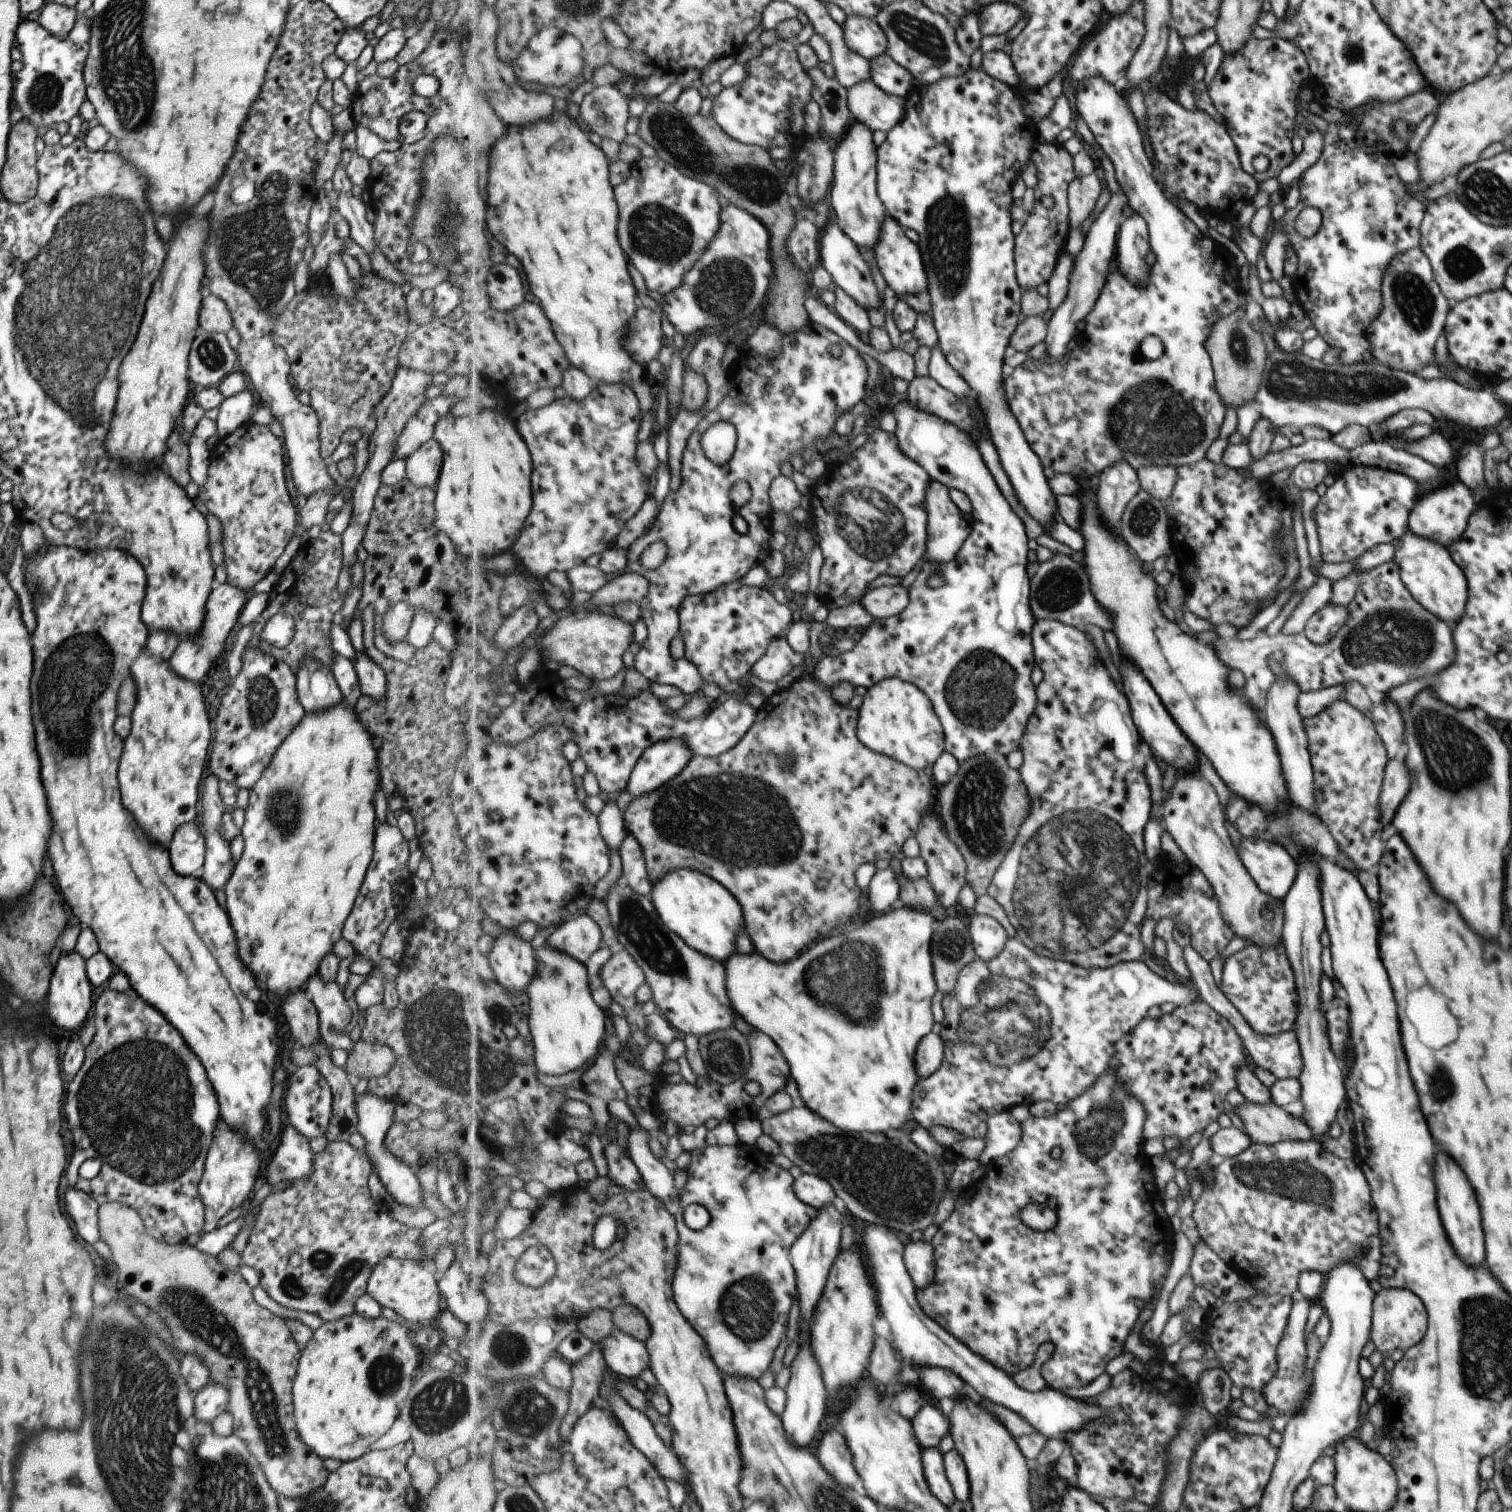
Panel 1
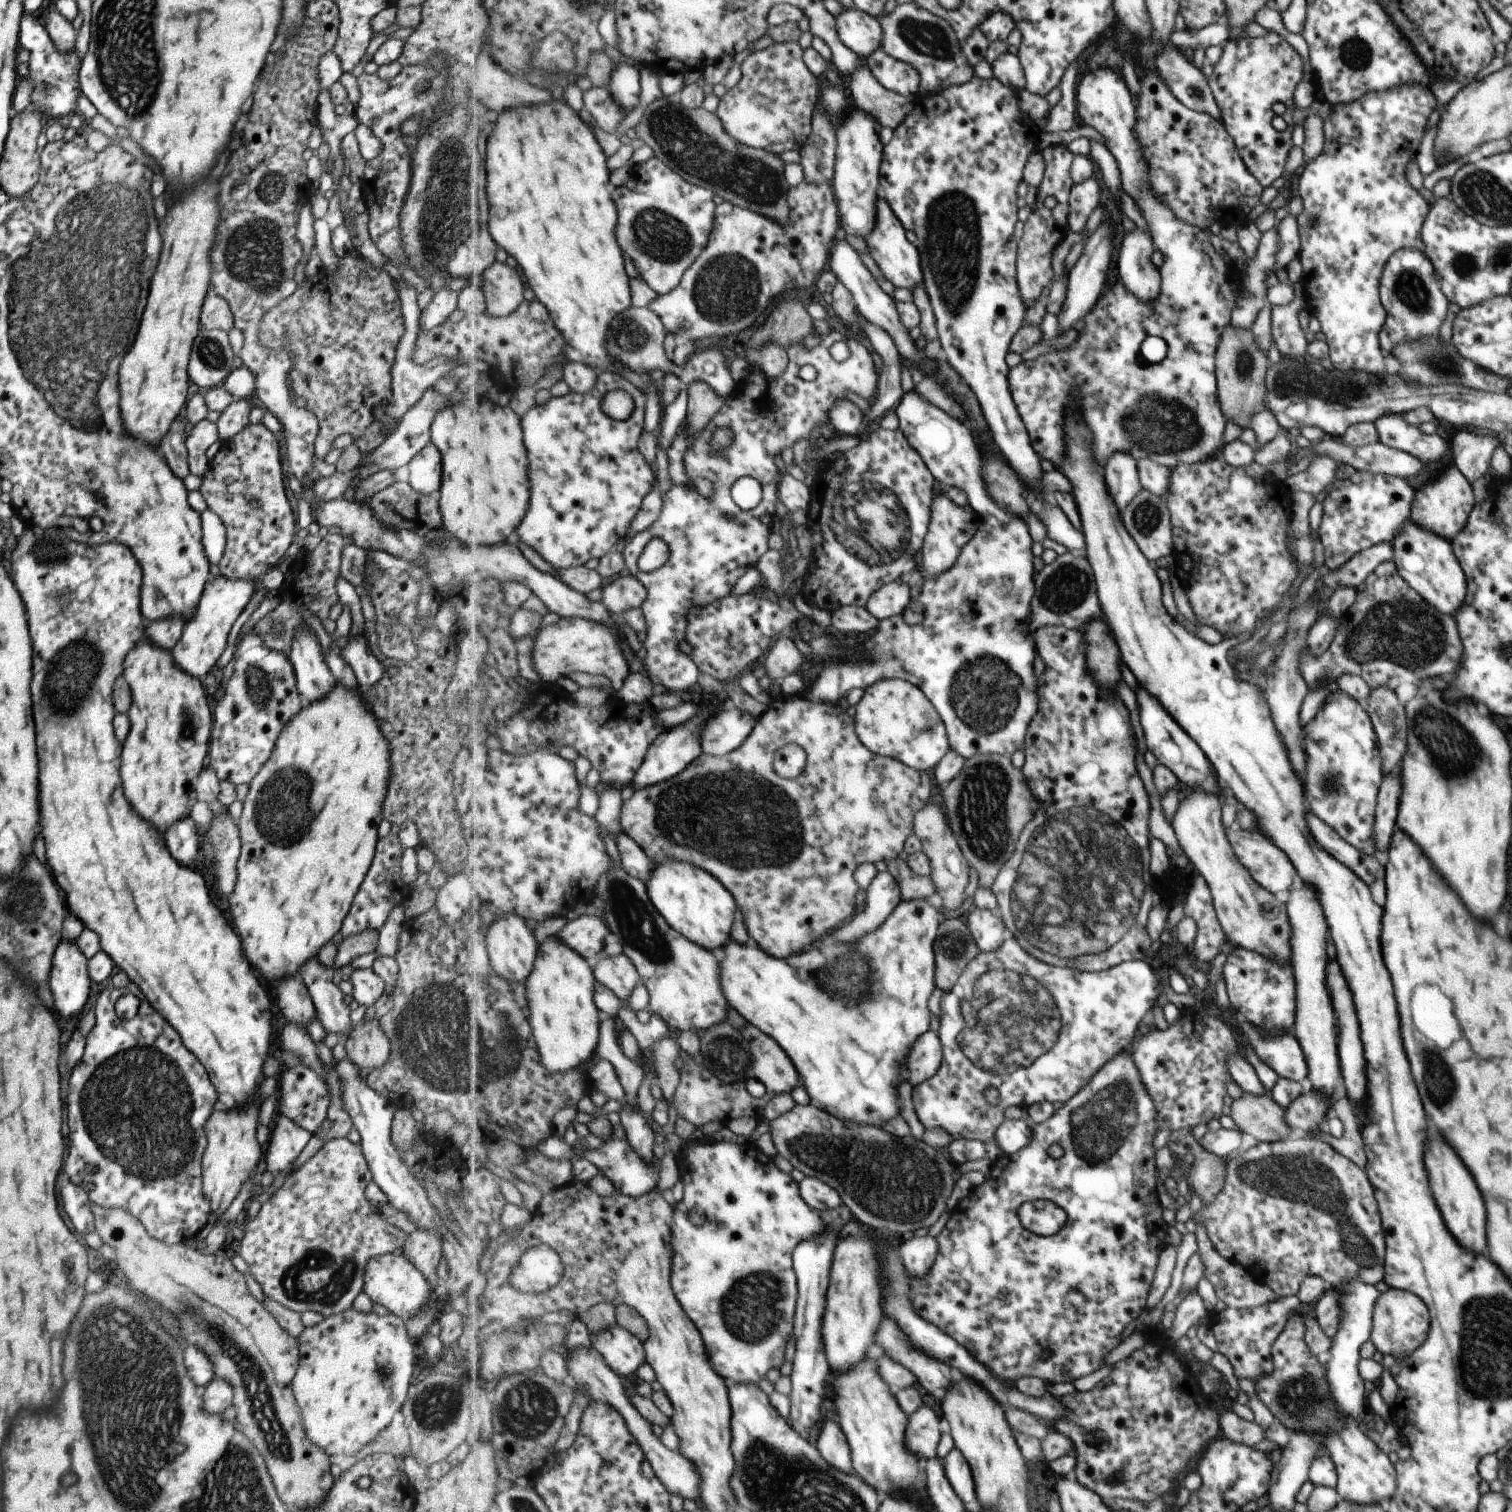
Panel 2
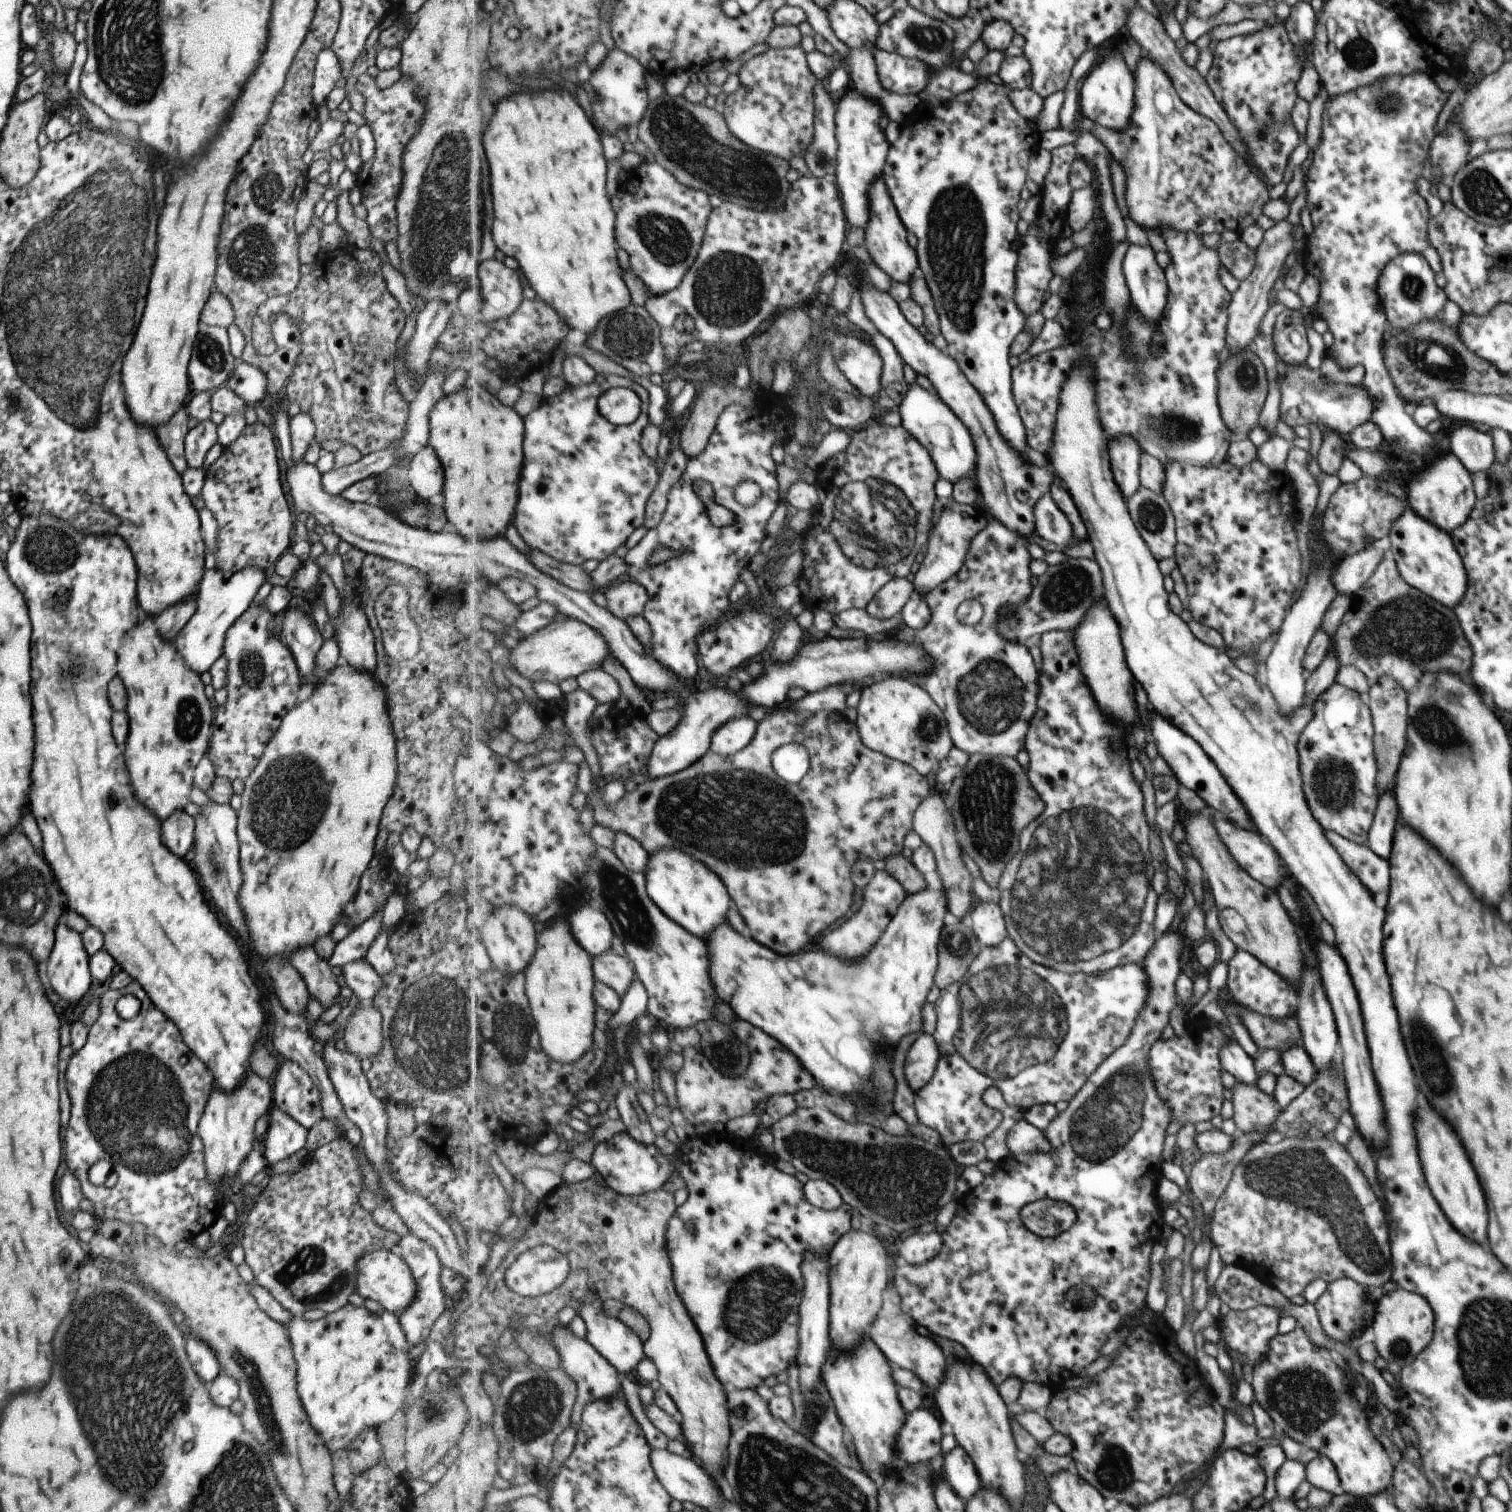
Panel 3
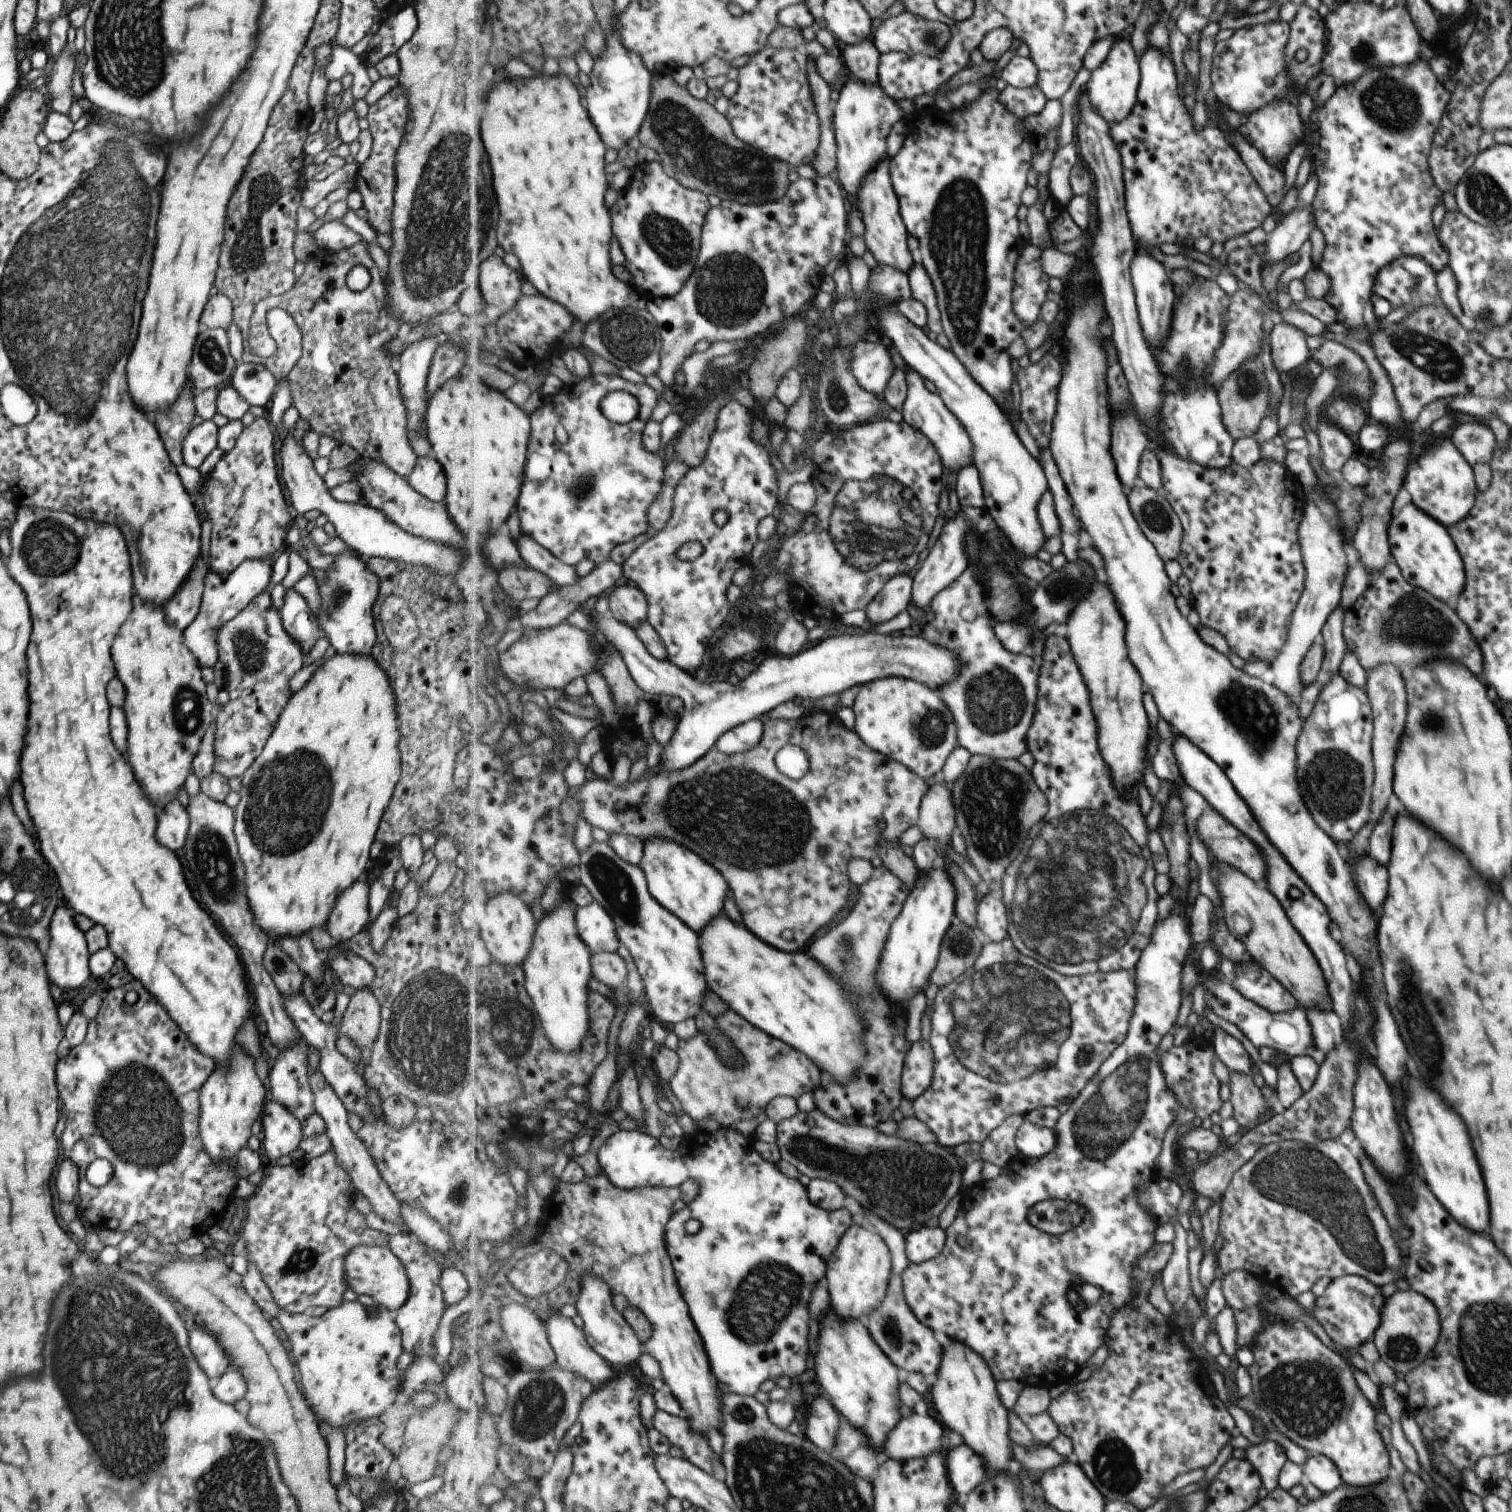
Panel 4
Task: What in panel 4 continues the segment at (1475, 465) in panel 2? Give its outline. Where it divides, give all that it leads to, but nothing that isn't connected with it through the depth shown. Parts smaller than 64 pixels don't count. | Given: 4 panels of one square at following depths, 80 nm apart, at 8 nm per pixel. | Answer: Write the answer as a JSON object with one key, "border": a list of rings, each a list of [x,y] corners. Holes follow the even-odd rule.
{"border":[[[1471,420],[1454,428],[1449,439],[1469,464],[1488,463],[1496,442],[1491,429],[1484,422]]]}

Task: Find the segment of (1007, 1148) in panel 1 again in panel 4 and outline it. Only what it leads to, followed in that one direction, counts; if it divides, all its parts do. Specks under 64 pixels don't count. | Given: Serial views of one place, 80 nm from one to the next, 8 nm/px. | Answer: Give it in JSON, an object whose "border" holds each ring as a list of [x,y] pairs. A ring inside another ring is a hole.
{"border":[[[1026,1120],[1018,1130],[1016,1143],[1022,1156],[1043,1158],[1058,1147],[1058,1132]]]}

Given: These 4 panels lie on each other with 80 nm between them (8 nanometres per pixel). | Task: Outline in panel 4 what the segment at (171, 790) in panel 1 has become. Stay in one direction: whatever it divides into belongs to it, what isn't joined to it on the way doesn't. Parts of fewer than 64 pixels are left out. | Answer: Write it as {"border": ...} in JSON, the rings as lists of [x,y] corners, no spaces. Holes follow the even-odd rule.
{"border":[[[137,596],[131,598],[131,614],[127,614],[125,622],[115,634],[111,644],[111,658],[115,664],[115,678],[123,682],[125,688],[125,712],[127,762],[133,768],[146,799],[161,808],[175,795],[183,784],[185,775],[191,770],[191,761],[199,748],[202,734],[213,723],[215,705],[207,701],[205,683],[201,681],[200,666],[195,657],[183,642],[183,631],[178,631],[164,615],[165,604],[157,605],[150,602],[141,602]]]}

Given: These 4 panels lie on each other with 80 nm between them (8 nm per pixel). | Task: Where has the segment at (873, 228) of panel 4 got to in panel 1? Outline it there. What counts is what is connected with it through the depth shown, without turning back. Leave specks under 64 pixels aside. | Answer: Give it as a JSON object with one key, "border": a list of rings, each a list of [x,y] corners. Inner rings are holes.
{"border":[[[889,214],[884,220],[883,231],[880,232],[880,240],[874,252],[878,267],[887,279],[888,286],[894,290],[898,298],[905,295],[927,296],[929,277],[924,263],[923,250],[918,243],[907,238],[900,221]]]}

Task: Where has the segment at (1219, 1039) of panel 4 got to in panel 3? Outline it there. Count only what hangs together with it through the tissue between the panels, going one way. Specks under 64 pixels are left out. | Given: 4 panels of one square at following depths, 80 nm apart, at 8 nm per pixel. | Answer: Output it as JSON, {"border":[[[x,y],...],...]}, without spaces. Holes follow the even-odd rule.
{"border":[[[1227,1039],[1227,1043],[1219,1052],[1219,1057],[1221,1066],[1235,1081],[1256,1086],[1258,1073],[1255,1073],[1253,1058],[1241,1049],[1234,1039]]]}

